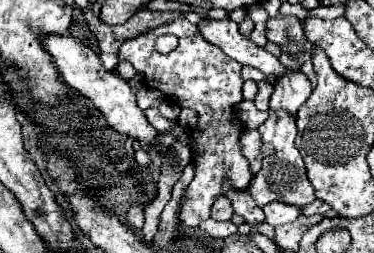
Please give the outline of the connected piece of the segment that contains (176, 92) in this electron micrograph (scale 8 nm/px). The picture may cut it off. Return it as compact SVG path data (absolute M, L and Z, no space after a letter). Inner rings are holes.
M178 19L166 25L160 25L148 33L142 33L134 39L126 39L120 45L120 57L126 59L138 73L144 75L146 85L162 91L166 97L174 97L180 107L193 109L200 115L200 123L191 128L190 135L194 139L195 175L188 185L186 201L180 207L178 219L188 227L198 227L198 223L210 217L210 207L216 195L222 195L222 177L230 177L230 185L234 189L248 189L252 181L248 159L242 155L240 135L242 123L234 117L232 105L242 101L242 63L228 57L220 47L208 43L198 33L198 27L188 23L186 19ZM172 33L178 37L178 47L167 55L154 49L154 39L158 35Z

